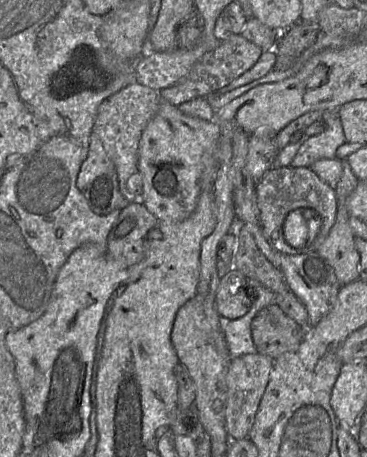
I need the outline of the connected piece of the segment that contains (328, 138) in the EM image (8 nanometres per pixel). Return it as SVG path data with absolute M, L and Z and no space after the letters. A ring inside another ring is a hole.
M338 110L322 112L324 130L318 135L307 138L293 158L291 167L310 167L315 161L336 158L339 146L346 143Z

